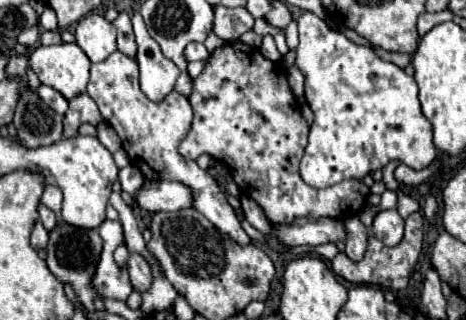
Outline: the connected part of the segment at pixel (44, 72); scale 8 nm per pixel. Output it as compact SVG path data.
M77 43L39 45L29 53L29 67L43 85L57 89L65 99L85 91L89 81L89 57Z

